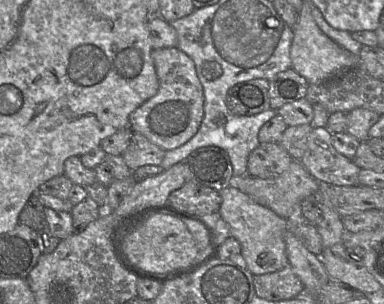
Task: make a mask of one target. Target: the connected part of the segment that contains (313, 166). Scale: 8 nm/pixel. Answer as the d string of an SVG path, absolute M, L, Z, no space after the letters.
M313 127L299 161L319 182L337 186L359 185L359 171L352 159L336 151L332 133L326 127Z

